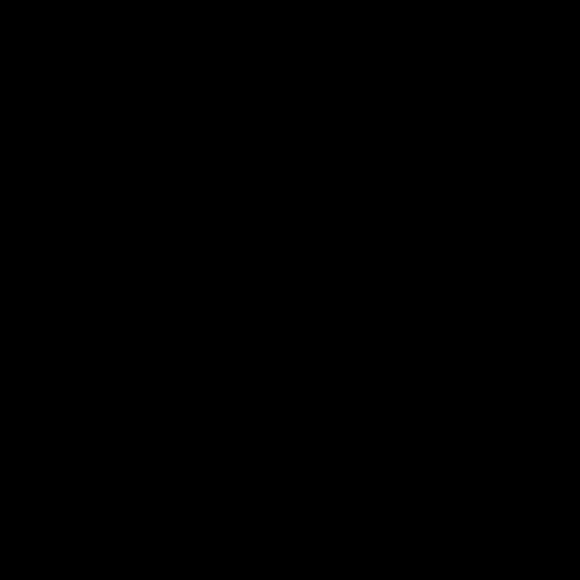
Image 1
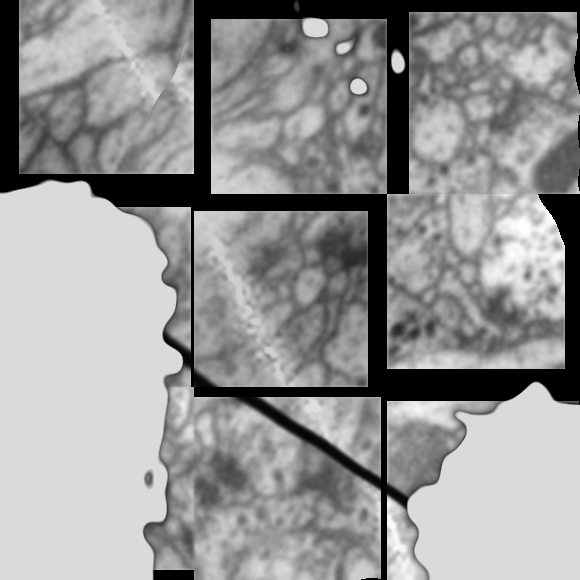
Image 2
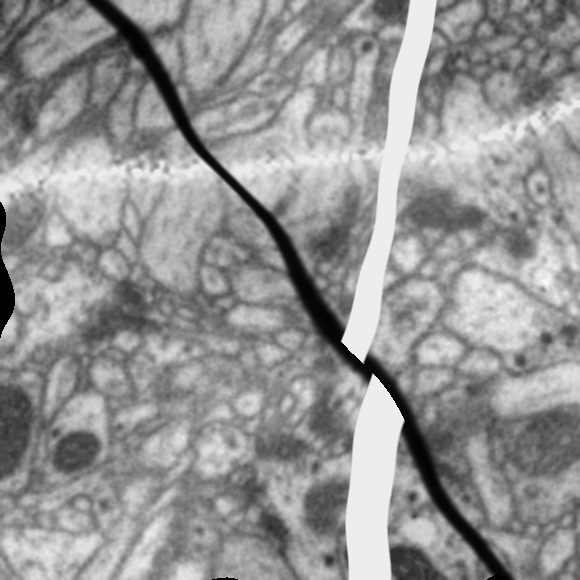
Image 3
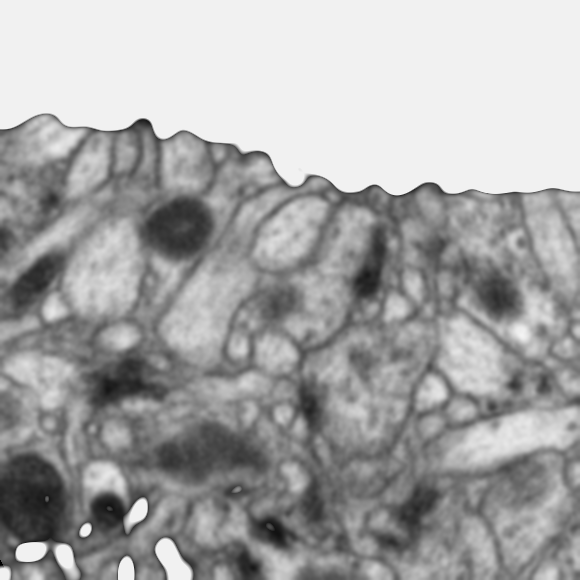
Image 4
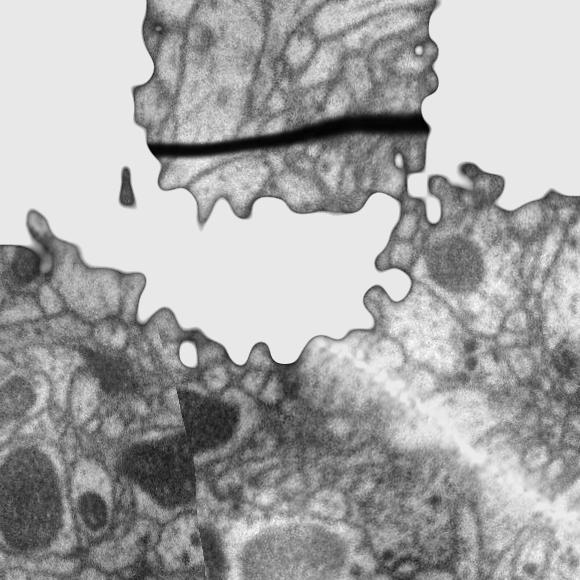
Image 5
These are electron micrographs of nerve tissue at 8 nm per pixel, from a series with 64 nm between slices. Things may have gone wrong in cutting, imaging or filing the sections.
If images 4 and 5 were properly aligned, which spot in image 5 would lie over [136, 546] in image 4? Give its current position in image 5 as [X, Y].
[115, 556]

